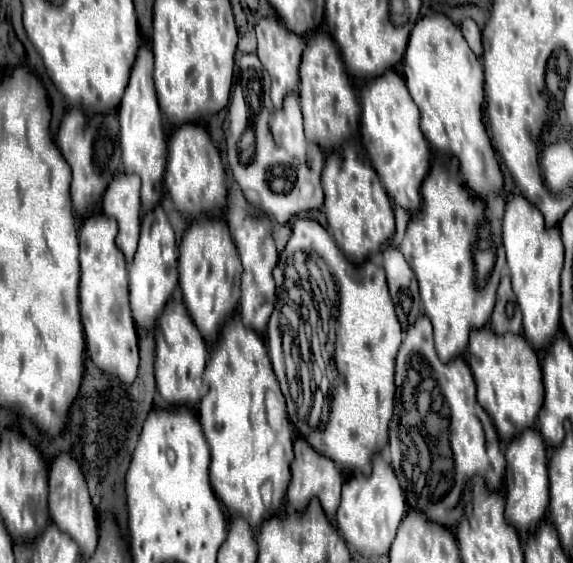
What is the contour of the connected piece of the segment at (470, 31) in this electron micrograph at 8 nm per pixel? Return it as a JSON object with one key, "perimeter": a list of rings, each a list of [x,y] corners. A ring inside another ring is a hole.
{"perimeter":[[[467,18],[467,20],[461,22],[461,32],[463,32],[463,38],[467,40],[469,48],[473,50],[473,54],[481,56],[483,46],[481,46],[481,30],[479,30],[479,26],[471,18]]]}

